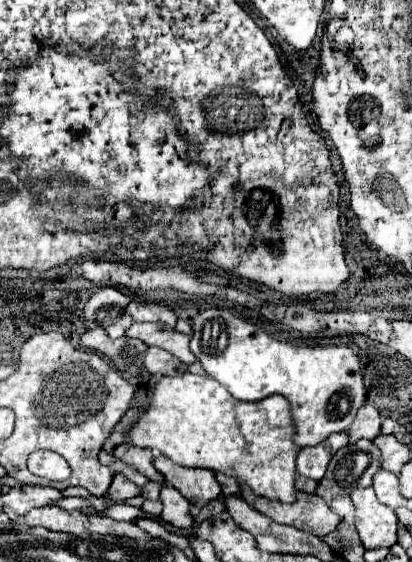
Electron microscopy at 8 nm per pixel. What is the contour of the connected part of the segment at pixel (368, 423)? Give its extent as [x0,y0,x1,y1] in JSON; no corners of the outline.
[348,405,380,445]

